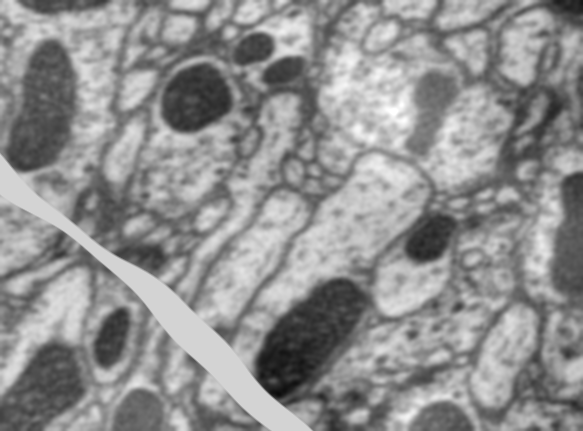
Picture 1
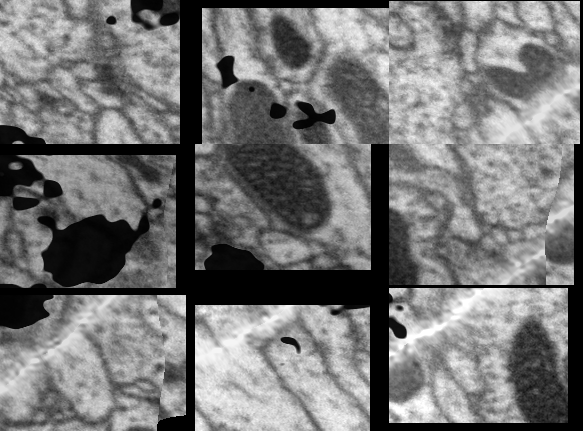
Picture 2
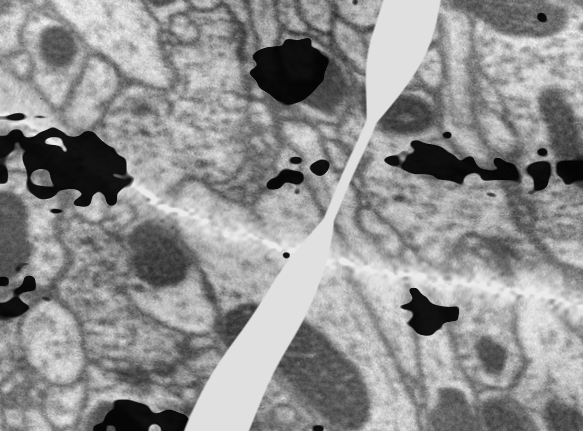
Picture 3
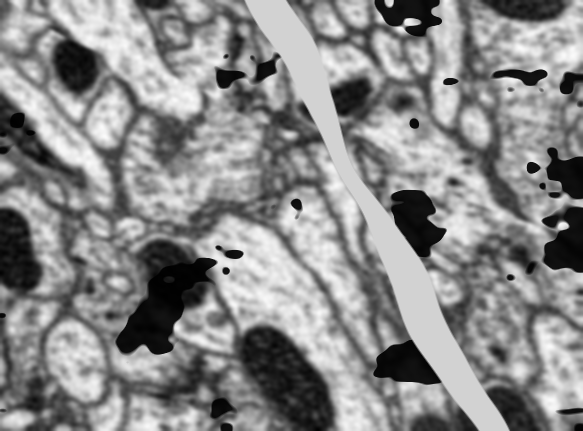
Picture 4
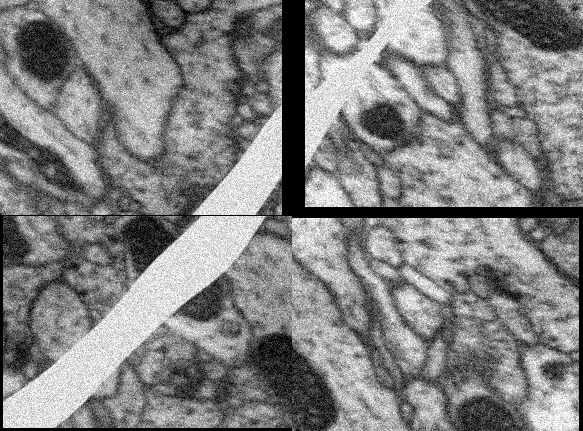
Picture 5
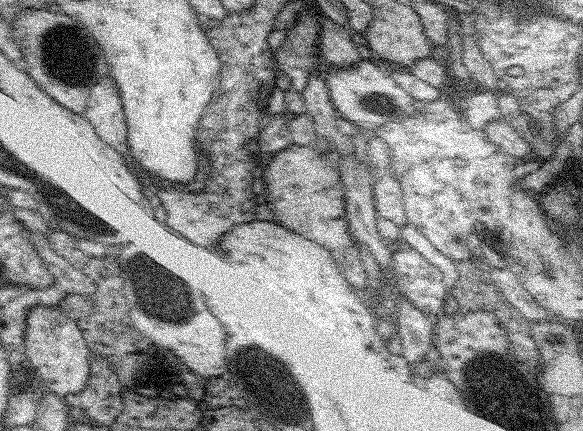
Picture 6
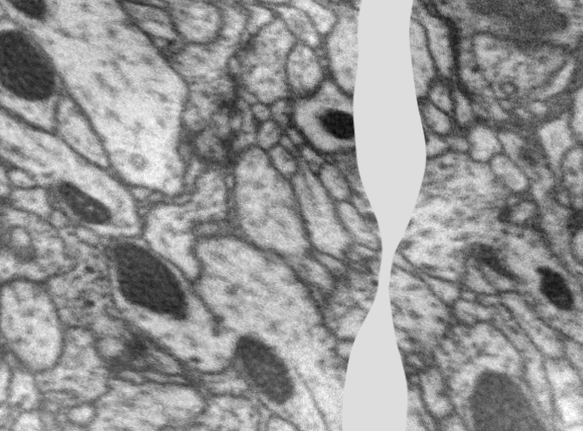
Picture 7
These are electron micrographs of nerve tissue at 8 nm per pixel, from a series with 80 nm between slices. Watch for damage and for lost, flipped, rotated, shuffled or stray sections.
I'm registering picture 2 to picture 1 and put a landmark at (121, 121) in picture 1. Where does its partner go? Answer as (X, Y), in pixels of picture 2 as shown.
(465, 391)

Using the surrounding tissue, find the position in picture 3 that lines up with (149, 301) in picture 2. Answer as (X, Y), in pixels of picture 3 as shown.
(140, 280)

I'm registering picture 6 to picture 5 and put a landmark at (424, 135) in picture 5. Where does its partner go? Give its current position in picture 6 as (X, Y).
(407, 106)

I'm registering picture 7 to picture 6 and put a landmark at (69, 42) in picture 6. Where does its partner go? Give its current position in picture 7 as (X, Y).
(17, 46)

